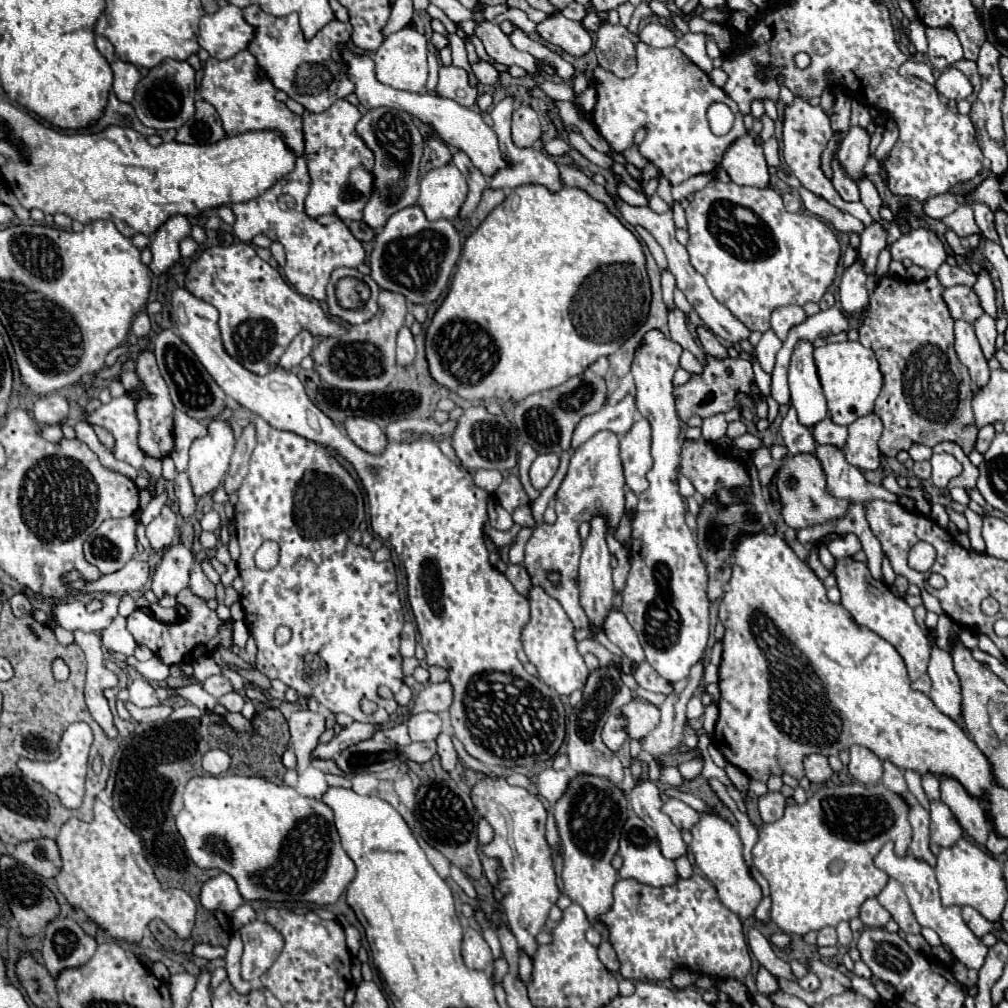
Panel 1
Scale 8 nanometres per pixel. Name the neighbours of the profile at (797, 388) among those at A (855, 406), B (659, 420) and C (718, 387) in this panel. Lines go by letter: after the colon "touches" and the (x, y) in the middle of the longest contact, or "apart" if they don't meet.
A: touches (820, 382)
B: apart
C: apart

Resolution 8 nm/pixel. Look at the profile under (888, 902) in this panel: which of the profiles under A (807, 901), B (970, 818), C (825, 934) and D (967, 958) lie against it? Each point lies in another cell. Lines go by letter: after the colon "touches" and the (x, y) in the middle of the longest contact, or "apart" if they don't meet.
A: touches (883, 888)
B: apart
C: apart
D: touches (908, 900)

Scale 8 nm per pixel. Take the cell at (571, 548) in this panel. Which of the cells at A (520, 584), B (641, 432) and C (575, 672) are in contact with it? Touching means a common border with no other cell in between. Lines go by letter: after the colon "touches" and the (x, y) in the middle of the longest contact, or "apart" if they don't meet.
A: touches (528, 572)
B: touches (621, 463)
C: touches (558, 602)

